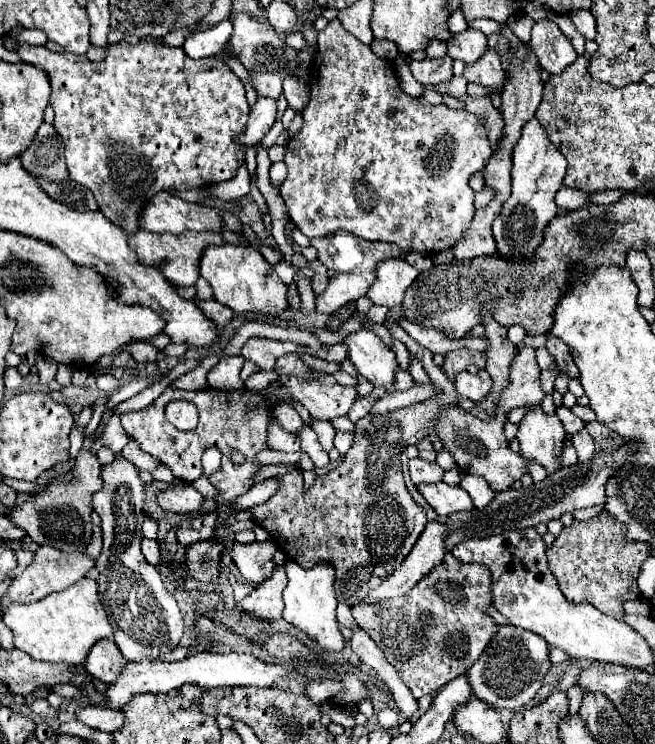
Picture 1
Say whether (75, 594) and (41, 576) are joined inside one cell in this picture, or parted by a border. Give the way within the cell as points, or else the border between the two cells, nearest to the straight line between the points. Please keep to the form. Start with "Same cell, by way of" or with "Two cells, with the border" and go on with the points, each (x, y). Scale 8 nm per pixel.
Two cells, with the border (2, 609), (10, 601), (27, 603), (41, 600), (41, 598), (48, 596), (50, 593), (60, 592), (85, 577)

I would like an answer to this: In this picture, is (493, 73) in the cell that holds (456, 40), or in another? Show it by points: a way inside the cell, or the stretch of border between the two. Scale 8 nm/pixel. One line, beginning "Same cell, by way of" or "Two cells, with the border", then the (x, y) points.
Two cells, with the border (466, 65), (472, 64), (474, 61), (477, 61), (479, 58), (481, 58), (481, 56), (488, 50), (488, 48)

